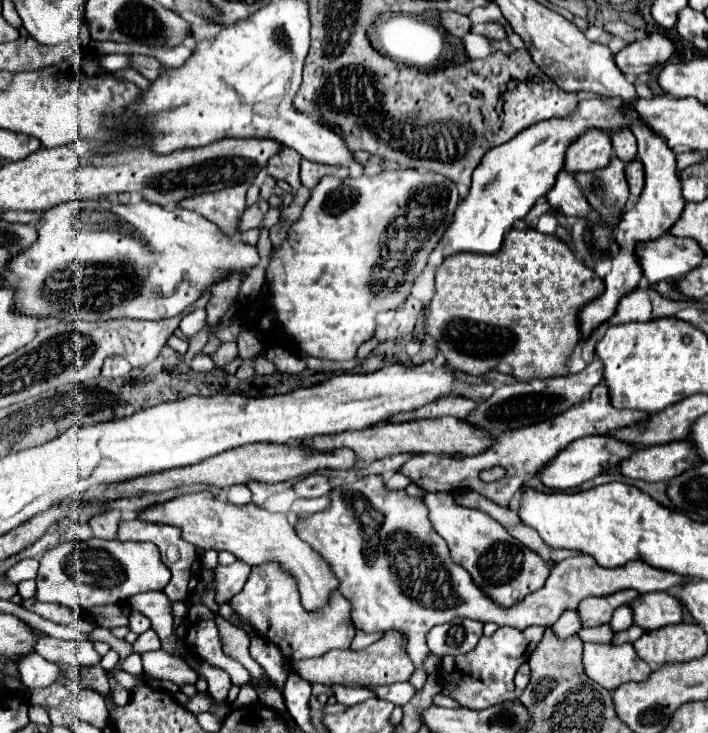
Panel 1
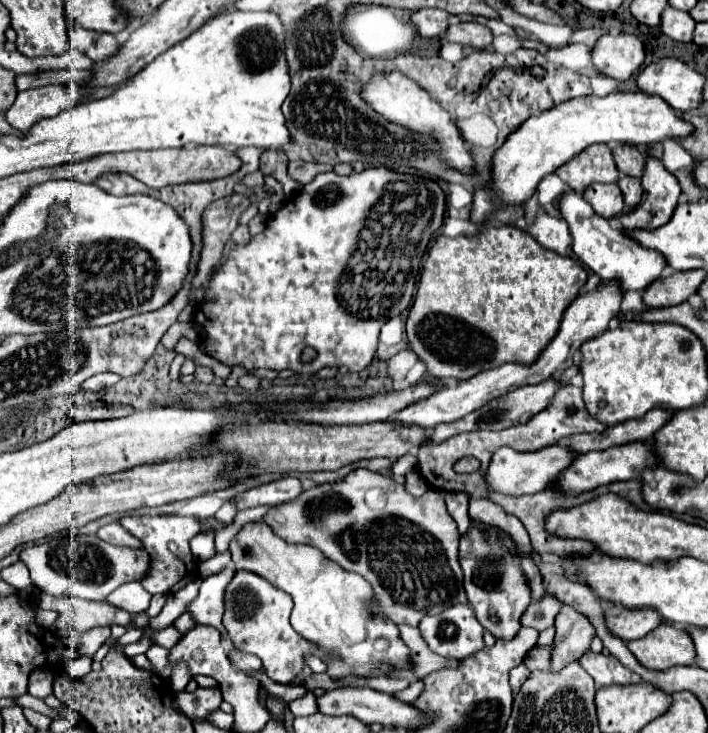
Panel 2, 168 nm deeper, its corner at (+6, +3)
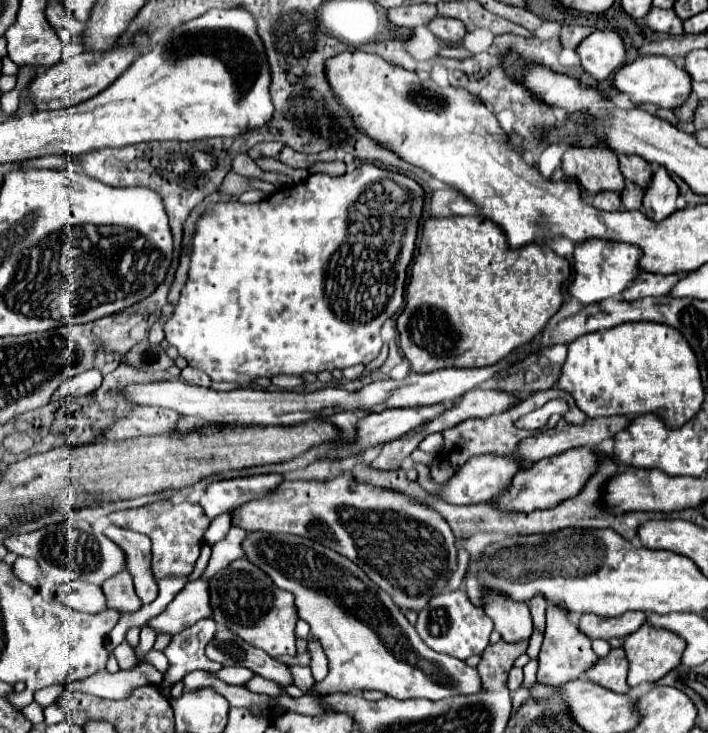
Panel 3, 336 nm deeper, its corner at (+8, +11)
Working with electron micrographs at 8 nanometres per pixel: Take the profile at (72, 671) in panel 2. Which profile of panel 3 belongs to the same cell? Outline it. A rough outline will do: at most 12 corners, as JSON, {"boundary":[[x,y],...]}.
{"boundary":[[48,685],[34,693],[34,701],[48,707],[62,695],[66,685]]}

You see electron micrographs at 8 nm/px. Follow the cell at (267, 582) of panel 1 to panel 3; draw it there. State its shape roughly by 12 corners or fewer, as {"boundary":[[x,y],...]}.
{"boundary":[[246,557],[210,579],[212,619],[296,655],[292,593]]}

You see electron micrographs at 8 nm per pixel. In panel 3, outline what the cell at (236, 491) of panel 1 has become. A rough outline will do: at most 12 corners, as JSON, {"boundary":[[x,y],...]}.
{"boundary":[[228,513],[214,517],[210,521],[206,543],[214,545],[224,539],[230,527]]}

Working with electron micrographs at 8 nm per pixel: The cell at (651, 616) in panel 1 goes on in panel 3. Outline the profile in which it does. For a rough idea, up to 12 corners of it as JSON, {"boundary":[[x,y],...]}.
{"boundary":[[644,613],[600,617],[578,621],[590,639],[626,637],[646,623]]}

